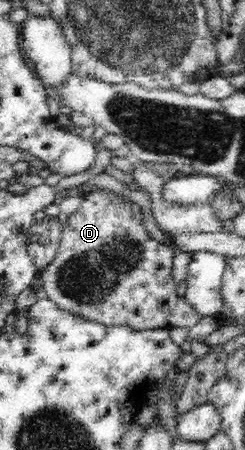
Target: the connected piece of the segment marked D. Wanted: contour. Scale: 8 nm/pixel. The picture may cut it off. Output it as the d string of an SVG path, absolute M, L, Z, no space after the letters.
M94 190L83 195L81 206L63 226L58 252L38 276L42 278L43 295L61 309L108 327L126 325L141 331L174 327L191 329L196 326L203 316L185 297L176 293L176 283L172 279L172 258L177 251L151 238L142 224L142 218L138 203L109 190Z

